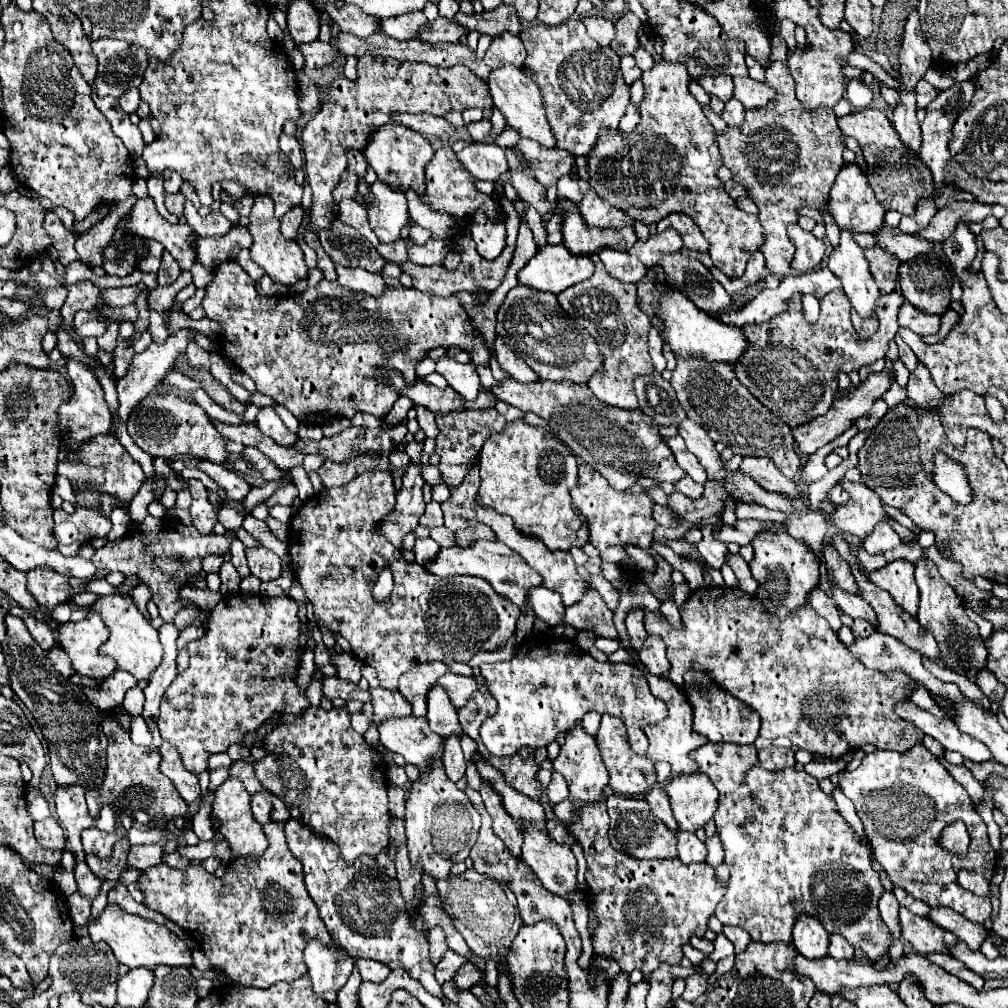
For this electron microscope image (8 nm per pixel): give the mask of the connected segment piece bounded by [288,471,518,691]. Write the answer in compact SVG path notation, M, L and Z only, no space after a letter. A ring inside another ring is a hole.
M362 473L342 487L322 489L318 495L308 499L292 517L292 533L288 537L292 571L300 581L306 597L314 605L316 623L326 625L334 633L340 633L344 639L348 639L352 645L352 653L362 663L376 669L380 687L392 691L398 689L398 677L412 665L426 661L468 663L474 653L494 651L502 647L514 635L514 621L518 619L514 603L498 597L486 579L470 575L440 579L432 577L432 573L428 573L418 563L406 563L402 559L402 553L388 539L380 537L378 531L378 523L384 515L392 511L394 501L396 491L390 473ZM384 567L390 567L394 575L394 591L384 603L378 603L372 597L370 581L376 579Z

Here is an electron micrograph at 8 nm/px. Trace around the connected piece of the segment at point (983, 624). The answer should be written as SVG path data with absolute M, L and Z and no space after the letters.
M965 603L963 604L963 606L964 608L966 608L965 612L969 616L969 618L978 625L981 637L983 639L988 639L988 637L990 637L992 631L994 630L992 623L981 617L981 615L975 613L971 609L968 609Z

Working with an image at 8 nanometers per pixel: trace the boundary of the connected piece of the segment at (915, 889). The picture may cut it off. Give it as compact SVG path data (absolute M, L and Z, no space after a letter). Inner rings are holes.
M922 743L906 753L874 751L866 755L858 769L840 773L838 787L854 803L856 813L864 823L874 859L888 871L892 883L930 907L950 907L972 923L984 923L990 917L990 899L962 889L956 879L960 869L994 871L998 857L988 843L986 823L972 809L970 795L964 787L952 779ZM952 821L964 821L970 833L966 853L952 853L940 847L942 829Z

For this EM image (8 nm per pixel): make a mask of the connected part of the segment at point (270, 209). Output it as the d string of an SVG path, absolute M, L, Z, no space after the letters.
M268 195L254 197L248 231L252 235L252 247L250 247L252 261L258 263L274 283L282 283L290 287L296 285L300 279L308 277L308 267L304 265L304 253L296 241L288 241L282 237L280 221L274 219L274 201Z

